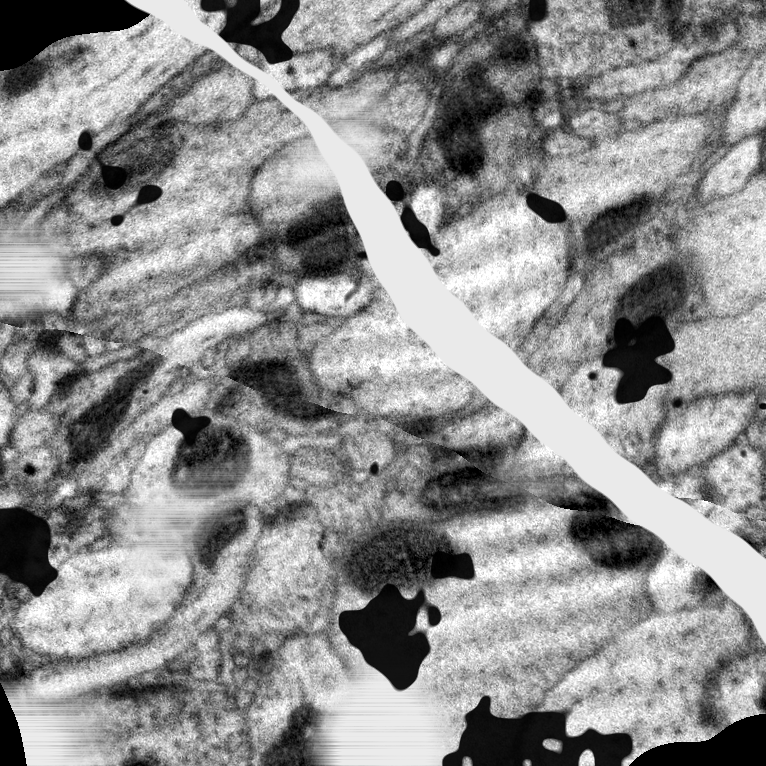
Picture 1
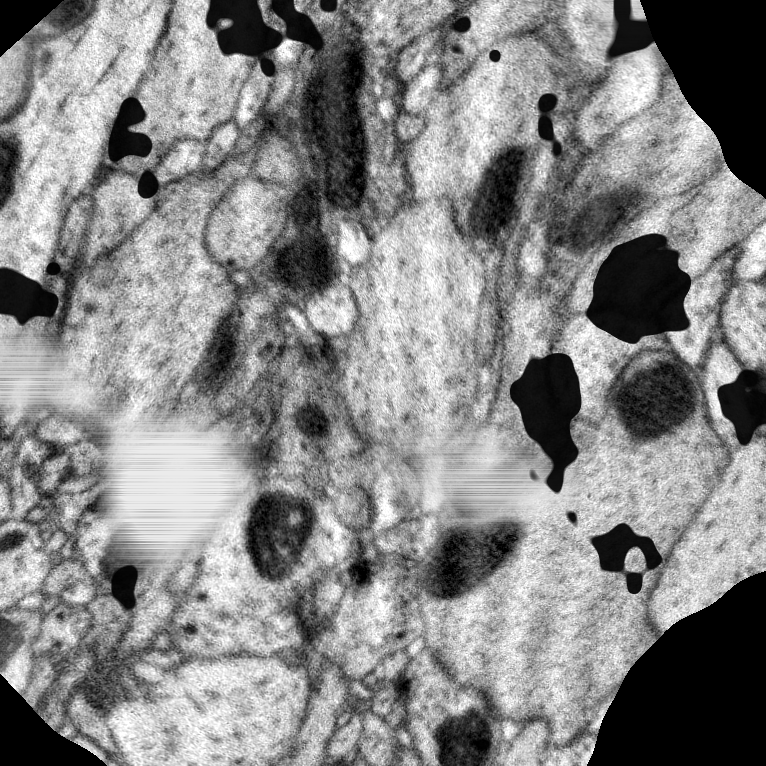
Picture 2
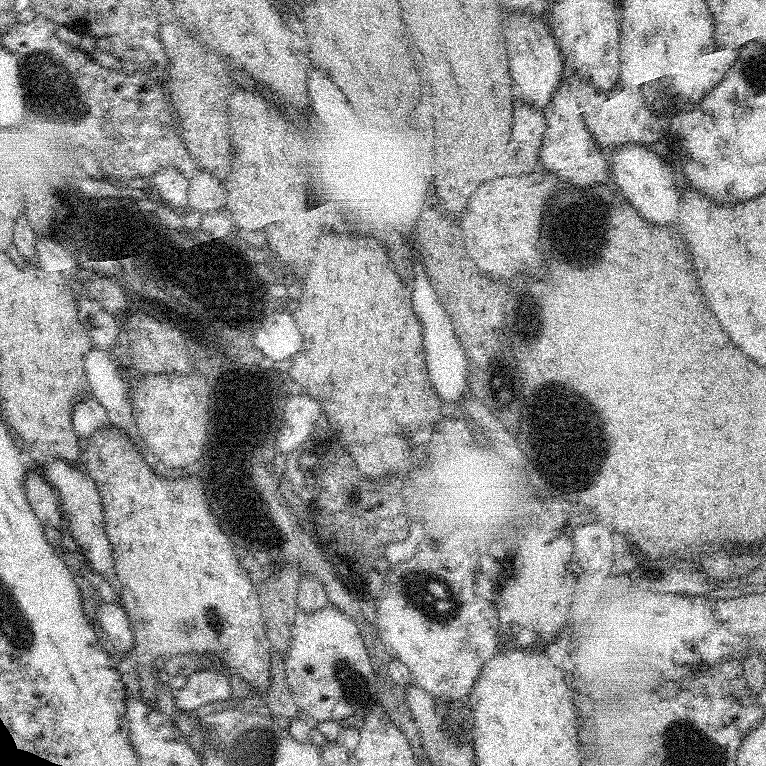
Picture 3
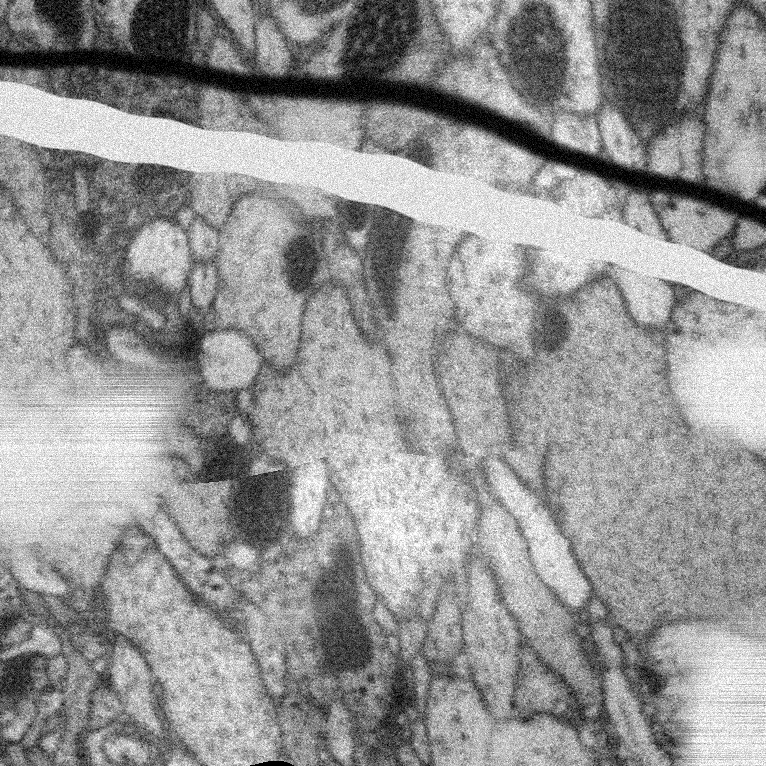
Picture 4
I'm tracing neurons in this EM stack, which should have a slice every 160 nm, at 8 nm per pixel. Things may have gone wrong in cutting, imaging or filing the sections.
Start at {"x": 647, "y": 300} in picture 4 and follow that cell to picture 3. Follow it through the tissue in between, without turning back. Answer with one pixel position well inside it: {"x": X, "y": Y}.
{"x": 650, "y": 182}

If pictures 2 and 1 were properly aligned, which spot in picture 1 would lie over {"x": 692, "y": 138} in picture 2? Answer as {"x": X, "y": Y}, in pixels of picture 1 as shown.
{"x": 723, "y": 254}

